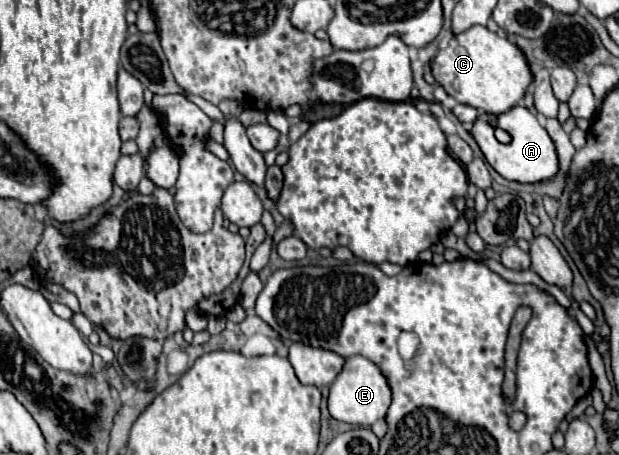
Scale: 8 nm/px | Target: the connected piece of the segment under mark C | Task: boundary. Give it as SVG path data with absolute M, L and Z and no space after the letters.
M474 25L466 33L452 37L448 47L438 51L432 63L432 75L458 103L492 115L506 113L514 105L520 105L532 83L532 71L518 45L482 25Z

